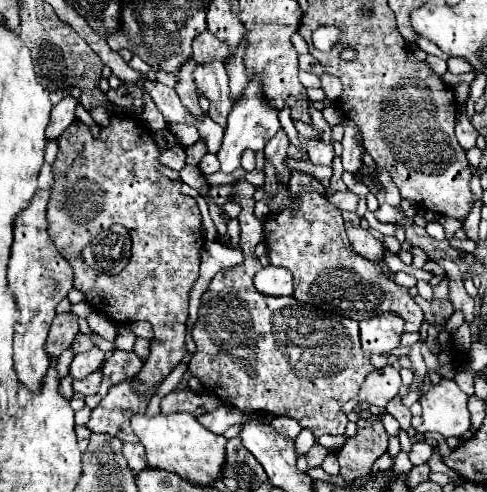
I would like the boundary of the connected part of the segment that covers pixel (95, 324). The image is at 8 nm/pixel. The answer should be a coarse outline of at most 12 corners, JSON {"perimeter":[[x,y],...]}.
{"perimeter":[[103,314],[87,318],[91,330],[109,341],[116,339],[112,320]]}

